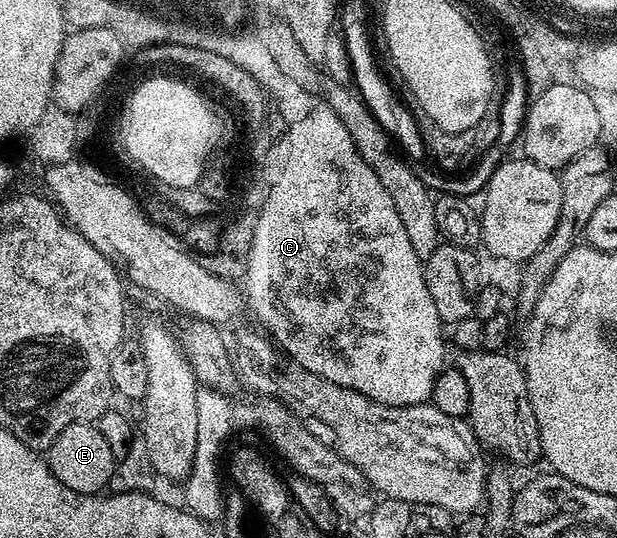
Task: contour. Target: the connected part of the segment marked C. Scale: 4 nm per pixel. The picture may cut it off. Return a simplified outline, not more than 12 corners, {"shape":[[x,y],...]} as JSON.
{"shape":[[271,152],[259,312],[308,368],[430,401],[445,325],[389,190]]}

